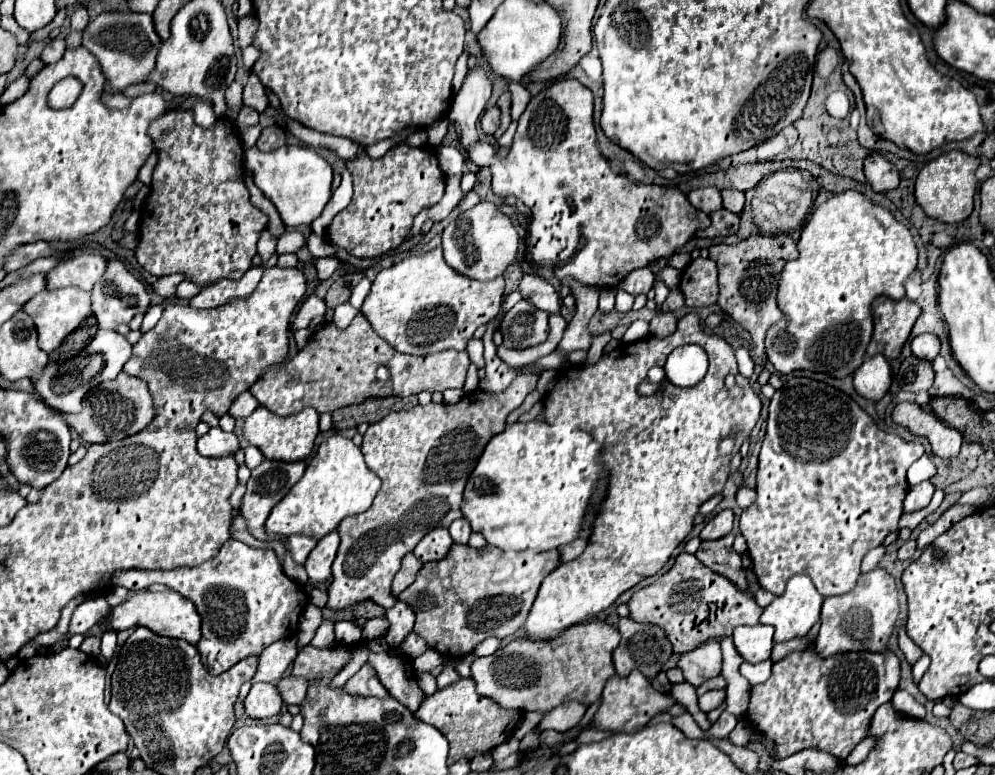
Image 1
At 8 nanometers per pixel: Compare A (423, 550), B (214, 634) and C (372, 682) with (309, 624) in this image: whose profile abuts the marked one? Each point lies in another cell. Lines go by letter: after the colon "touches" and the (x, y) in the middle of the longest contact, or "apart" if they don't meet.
A: apart
B: touches (299, 616)
C: apart

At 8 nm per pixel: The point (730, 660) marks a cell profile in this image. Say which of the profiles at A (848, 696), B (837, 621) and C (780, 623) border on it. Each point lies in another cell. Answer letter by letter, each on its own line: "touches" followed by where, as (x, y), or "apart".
A: touches (748, 700)
B: apart
C: apart

